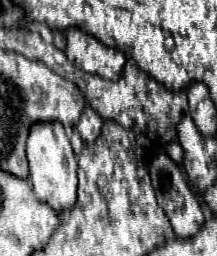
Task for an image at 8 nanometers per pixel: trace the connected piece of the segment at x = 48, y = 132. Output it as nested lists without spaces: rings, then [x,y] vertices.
[[[35,122],[27,136],[27,160],[29,160],[29,182],[35,196],[49,204],[59,214],[73,208],[77,198],[77,158],[71,150],[69,138],[63,124],[59,122]]]

